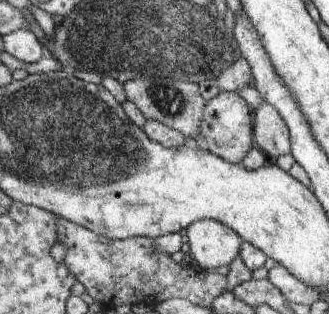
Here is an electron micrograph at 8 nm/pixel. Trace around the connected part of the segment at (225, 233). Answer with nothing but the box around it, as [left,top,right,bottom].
[186,219,244,269]

